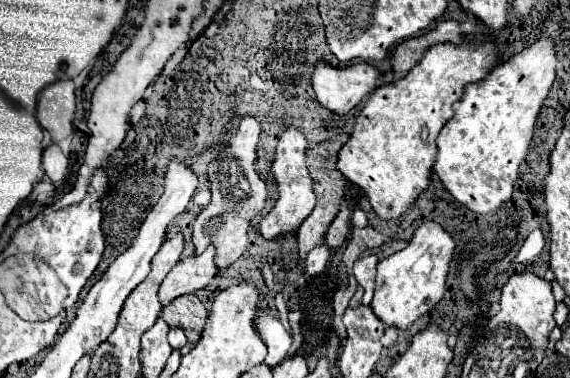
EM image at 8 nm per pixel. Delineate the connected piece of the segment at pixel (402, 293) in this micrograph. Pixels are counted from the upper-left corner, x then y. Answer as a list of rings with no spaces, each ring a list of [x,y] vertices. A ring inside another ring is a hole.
[[[423,220],[423,224],[413,232],[407,248],[383,258],[377,264],[377,288],[371,300],[375,316],[383,320],[383,324],[407,328],[419,316],[427,314],[445,294],[445,280],[453,254],[455,240],[451,234],[441,224]]]

